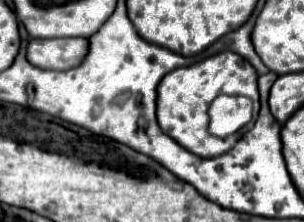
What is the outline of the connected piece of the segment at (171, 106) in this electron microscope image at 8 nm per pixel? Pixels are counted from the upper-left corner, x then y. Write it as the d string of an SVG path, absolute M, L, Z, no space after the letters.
M218 52L214 56L208 56L192 66L176 68L170 74L166 74L158 86L158 124L160 128L172 136L180 146L190 150L196 156L202 158L214 158L224 152L228 152L240 138L240 134L232 134L226 138L212 136L208 132L208 104L220 94L238 94L238 96L250 96L252 100L258 100L258 74L254 66L244 60L242 56L234 52Z

